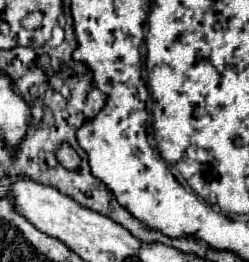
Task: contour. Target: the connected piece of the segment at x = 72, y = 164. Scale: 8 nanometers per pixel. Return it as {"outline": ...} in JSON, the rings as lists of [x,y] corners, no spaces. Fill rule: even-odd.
{"outline":[[[63,144],[59,150],[57,150],[57,160],[67,168],[67,170],[79,170],[81,166],[81,158],[77,156],[77,152],[69,146],[69,144]]]}

